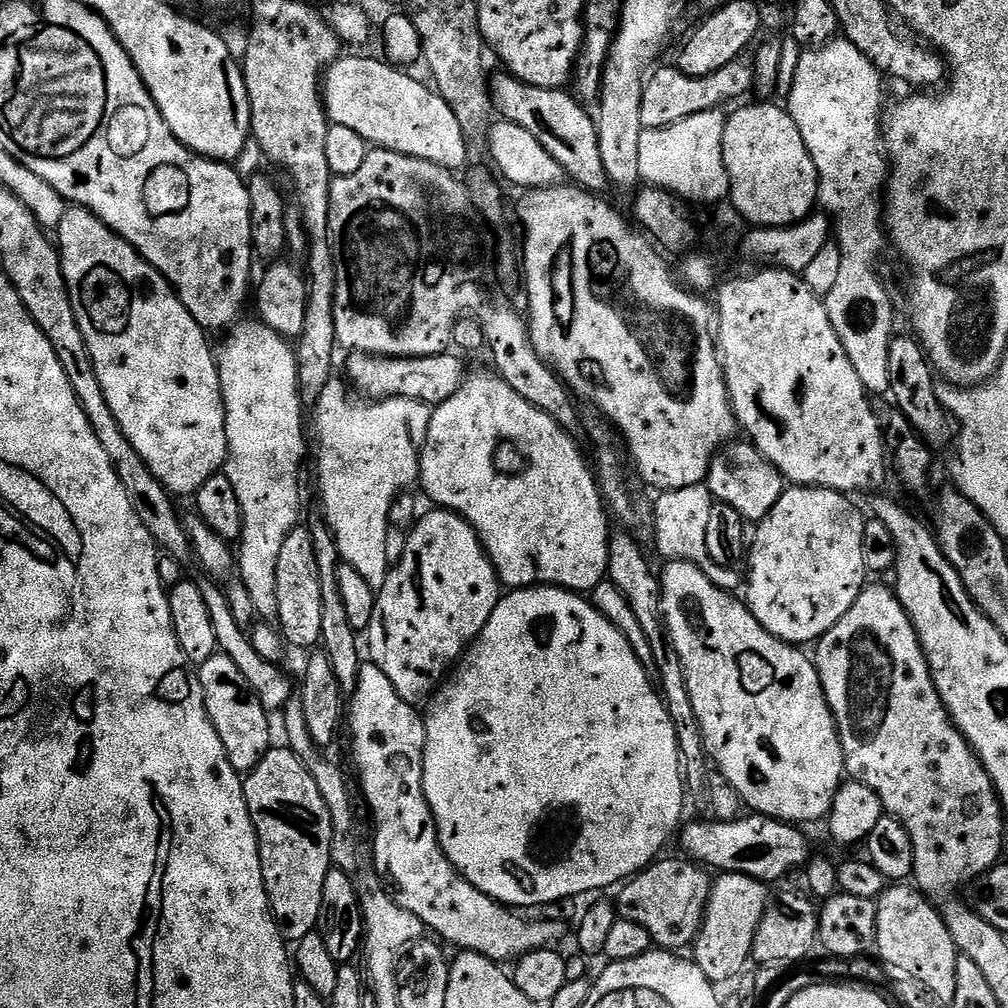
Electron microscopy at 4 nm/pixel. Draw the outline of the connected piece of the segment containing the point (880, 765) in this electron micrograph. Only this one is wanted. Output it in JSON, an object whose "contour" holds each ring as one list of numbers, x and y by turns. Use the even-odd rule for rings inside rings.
{"contour":[[869,583,858,594,854,606,850,606,850,610,846,610,846,614,842,614,842,618,838,618,834,627,825,636,820,637,815,648,814,663,820,675,828,704,832,707,832,713,840,726,840,735,846,753,847,775,853,780,858,780,860,783,870,786,878,794,881,802,884,803,885,813,903,821,912,839,912,849,916,855,915,887,932,898,948,896,955,888,962,887,964,883,967,885,969,882,979,880,985,872,989,872,991,868,1001,863,1000,851,1004,848,1004,816,1006,816,1006,810,1001,806,996,788,992,785,988,771,984,768,975,749,968,744,968,740,953,723,952,717,948,715,948,707,944,705,932,681,932,671,928,665,926,654,920,645,916,628,912,625,907,610,896,599,895,591,889,585,887,588,884,584]]}

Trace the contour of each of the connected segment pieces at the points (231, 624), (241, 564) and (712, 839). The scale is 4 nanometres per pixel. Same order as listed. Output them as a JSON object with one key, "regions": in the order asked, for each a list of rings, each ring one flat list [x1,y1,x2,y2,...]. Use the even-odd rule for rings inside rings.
{"regions":[[[211,579,199,581,202,590,202,598,206,598,206,606,210,606,210,618,214,622,214,632,217,647,232,661,236,662,239,670,245,675,246,680,250,682,251,688,255,690,257,696,263,704,263,708,269,712,281,711,291,700,294,694,294,686,290,684,287,676,278,668,275,661,262,658,253,648,251,637,243,628,243,625,234,618,234,614,228,605,228,597,225,589,220,588]],[[245,319,243,322,237,323,235,327,227,333,228,336,224,340,224,345,218,348,215,353,216,369,220,375,220,389,222,390,222,398,224,399,224,409,226,410,226,438,228,439,228,459,226,461,226,475,230,478,230,482,234,486,234,490,238,494,238,502,240,509,244,515,244,527,242,529,242,539,238,544,238,578,246,586,246,590,250,590,250,596,256,606,256,613,259,619,264,622,272,622,280,615,278,610,278,598,276,597,276,587,278,586,278,554,282,554,282,545,286,543,286,538,290,534,290,530,294,530,300,523,300,463,304,460,304,412,305,405,300,403,300,379,298,378,297,353,294,351,285,337,280,336,269,328,267,324,259,319]],[[744,814,737,819,712,818,712,821,704,820,701,824,687,824,683,825,678,841,693,861,709,869,737,872,753,876,755,880,773,882,794,871,799,864,807,865,810,859,808,840,800,833,803,831,795,824,785,824,772,816]]]}

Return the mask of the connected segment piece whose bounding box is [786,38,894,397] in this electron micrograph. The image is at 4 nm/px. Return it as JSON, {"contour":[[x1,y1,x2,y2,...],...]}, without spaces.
{"contour":[[833,38,819,47,812,46,801,51,794,82,787,89,786,107,802,134,802,142,814,158,818,170,818,204,834,221,834,241,841,248,841,265,834,288,823,297,830,322,846,346,854,370,862,378,864,387,873,397,885,395,890,386,890,342,894,335,892,329,892,300,876,273,880,264,880,255,886,248,886,228,882,223,882,204,876,201,876,195,883,193,890,171,890,161,886,155,882,135,882,117,884,112,884,80,879,68,872,63,858,46,849,40]]}

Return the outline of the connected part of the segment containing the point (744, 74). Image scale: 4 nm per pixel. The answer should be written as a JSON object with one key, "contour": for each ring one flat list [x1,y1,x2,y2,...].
{"contour":[[733,62,722,66,722,70,705,76,688,76,678,66,657,67,644,84,640,103,641,129,668,127,681,122,684,118,690,118,696,112,719,109,727,100,736,100,739,96,746,95,748,91,751,93,754,88,752,64,744,63]]}

